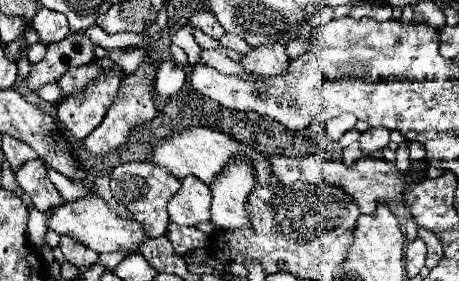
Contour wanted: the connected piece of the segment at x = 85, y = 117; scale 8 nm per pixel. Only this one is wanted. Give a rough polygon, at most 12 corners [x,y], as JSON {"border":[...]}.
{"border":[[104,71],[56,115],[82,141],[102,123],[122,73]]}

